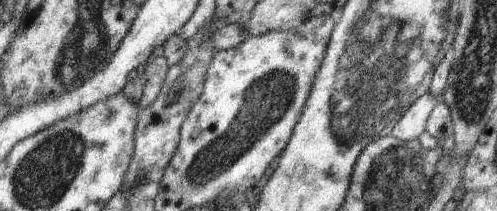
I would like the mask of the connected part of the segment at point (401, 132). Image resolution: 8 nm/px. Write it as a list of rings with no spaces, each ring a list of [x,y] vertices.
[[[429,91],[412,106],[412,109],[409,109],[408,113],[405,113],[397,128],[392,131],[392,136],[405,142],[418,140],[426,131],[429,117],[439,103],[441,96],[435,98]]]

